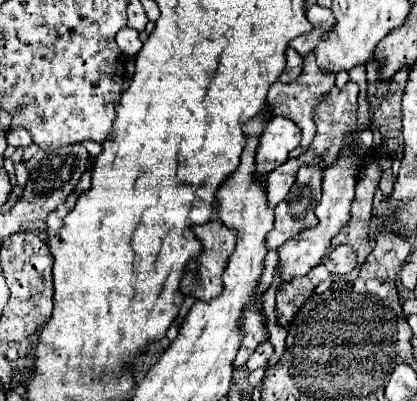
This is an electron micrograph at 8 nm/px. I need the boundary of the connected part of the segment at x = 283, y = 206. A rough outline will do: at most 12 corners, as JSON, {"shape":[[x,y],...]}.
{"shape":[[301,166],[275,208],[271,250],[317,224],[323,168]]}

